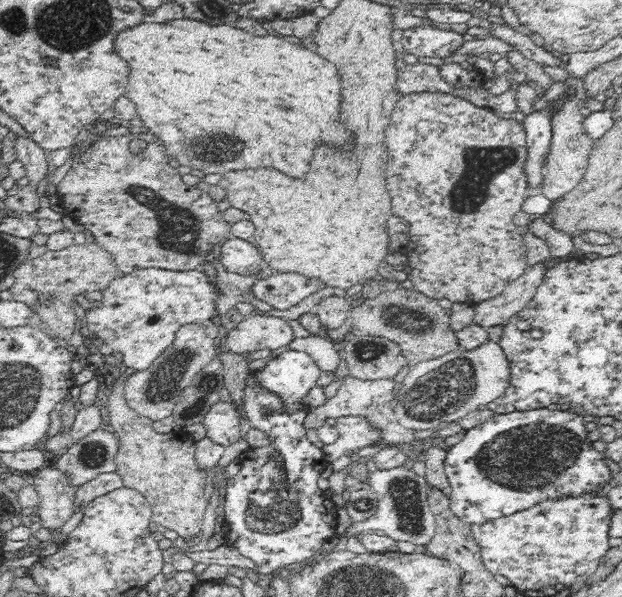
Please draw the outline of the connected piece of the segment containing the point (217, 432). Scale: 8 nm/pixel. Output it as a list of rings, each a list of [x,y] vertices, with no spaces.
[[[219,402],[209,405],[203,419],[206,436],[214,443],[224,447],[240,439],[240,416],[231,402]]]

